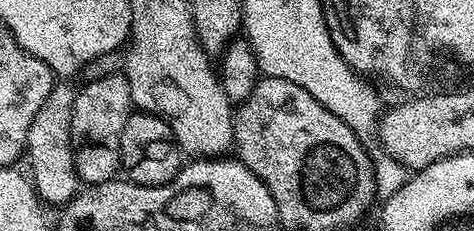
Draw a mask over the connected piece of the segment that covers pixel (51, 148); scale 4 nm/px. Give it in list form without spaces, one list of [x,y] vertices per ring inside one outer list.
[[[53,69],[54,85],[51,95],[44,101],[43,107],[36,112],[28,129],[26,141],[27,161],[31,163],[31,180],[38,196],[46,204],[64,206],[74,199],[81,187],[81,180],[74,167],[74,155],[70,143],[71,107],[74,106],[74,95],[77,90],[78,73],[61,73]]]

